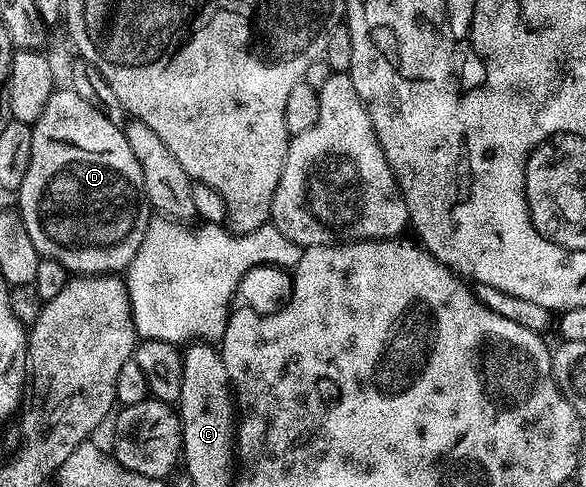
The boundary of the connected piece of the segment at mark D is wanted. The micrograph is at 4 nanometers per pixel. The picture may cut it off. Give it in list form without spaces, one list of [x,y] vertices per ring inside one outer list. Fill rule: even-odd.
[[[72,88],[54,89],[51,100],[47,100],[47,108],[43,108],[43,116],[39,116],[37,122],[32,123],[33,135],[31,136],[31,164],[27,164],[27,176],[23,176],[21,189],[16,191],[16,205],[23,224],[27,228],[27,236],[35,244],[38,254],[42,258],[54,258],[66,266],[74,275],[84,276],[87,274],[112,274],[124,271],[139,252],[139,244],[143,244],[143,236],[147,232],[151,221],[151,207],[149,197],[145,195],[143,184],[143,172],[139,168],[139,160],[135,160],[135,152],[131,152],[131,144],[127,144],[127,136],[124,129],[118,123],[112,122],[104,110],[93,105],[88,98],[79,96]]]

